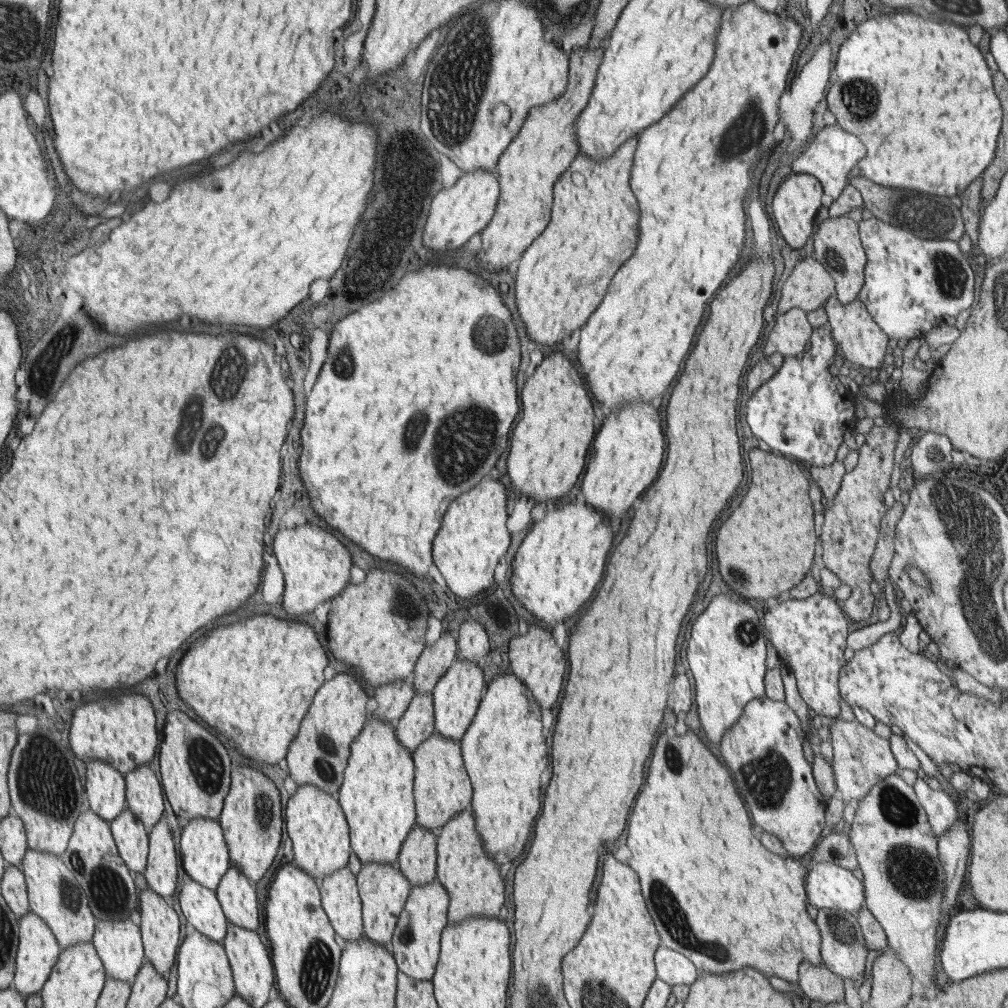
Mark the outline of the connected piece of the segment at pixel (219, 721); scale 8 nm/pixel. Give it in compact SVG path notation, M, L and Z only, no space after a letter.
M269 614L256 618L250 616L220 630L214 628L206 636L198 638L176 668L176 686L180 698L196 712L196 716L200 716L200 720L236 742L239 754L258 764L276 764L287 756L292 741L298 736L299 726L314 704L315 694L325 683L326 666L326 652L322 650L314 630L300 618L284 621Z

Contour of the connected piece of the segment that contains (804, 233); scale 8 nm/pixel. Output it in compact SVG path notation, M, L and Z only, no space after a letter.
M794 173L784 177L774 192L772 203L770 203L770 213L774 224L778 226L786 242L792 248L798 248L798 252L801 252L807 240L814 234L814 219L822 206L820 199L823 193L823 186L816 177L810 174Z

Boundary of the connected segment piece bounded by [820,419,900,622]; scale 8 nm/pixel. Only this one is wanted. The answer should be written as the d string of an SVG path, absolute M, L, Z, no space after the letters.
M892 419L883 427L873 427L865 435L866 442L858 450L858 464L851 472L845 473L839 493L832 502L825 501L828 506L826 506L824 526L820 534L824 566L837 574L838 578L843 580L843 584L851 587L850 597L840 604L845 615L852 621L858 622L872 617L878 600L878 597L870 591L870 584L874 579L868 564L876 550L880 521L887 512L884 493L889 488L890 476L894 468L894 453L899 429L898 420Z

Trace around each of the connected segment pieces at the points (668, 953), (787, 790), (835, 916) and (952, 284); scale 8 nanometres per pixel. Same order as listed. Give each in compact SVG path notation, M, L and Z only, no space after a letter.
M660 945L655 954L657 979L666 982L671 988L676 985L692 985L700 970L683 954Z
M766 695L751 700L744 707L742 716L723 734L720 754L738 786L757 830L766 830L782 842L788 857L810 860L820 839L827 833L825 796L818 790L813 767L803 751L803 728L799 716L784 701L772 700Z
M820 909L815 922L821 934L821 957L824 964L834 974L841 976L843 981L854 982L854 986L859 988L865 980L864 964L870 950L867 950L867 943L855 916L850 912Z
M874 216L859 222L859 235L867 256L865 281L859 292L859 299L889 339L898 341L902 338L923 338L932 327L943 323L944 316L956 317L962 310L968 310L972 306L974 270L970 268L970 260L959 246L959 241L918 238L911 231L885 223Z

